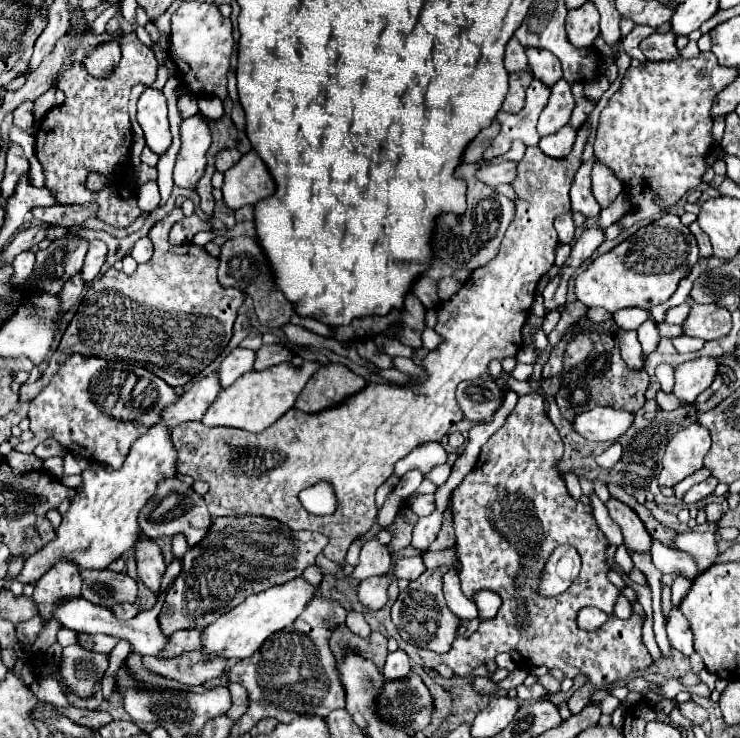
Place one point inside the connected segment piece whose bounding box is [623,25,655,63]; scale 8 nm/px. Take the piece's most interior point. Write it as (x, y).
(630, 43)

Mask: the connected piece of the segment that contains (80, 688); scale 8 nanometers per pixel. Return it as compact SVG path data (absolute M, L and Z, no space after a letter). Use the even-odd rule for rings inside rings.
M69 645L63 649L59 675L69 693L79 699L93 697L95 681L103 677L107 669L107 655L83 649L81 645Z

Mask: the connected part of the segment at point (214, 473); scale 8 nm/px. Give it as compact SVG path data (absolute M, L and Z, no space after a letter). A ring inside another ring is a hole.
M583 125L579 129L573 151L565 159L551 159L551 157L545 157L539 151L539 147L527 147L525 157L519 161L519 167L517 167L517 179L511 183L519 195L515 203L517 213L505 233L499 255L491 259L487 265L475 269L469 281L461 287L461 291L441 305L435 331L445 337L445 343L439 345L435 351L431 351L423 359L423 367L429 373L429 377L423 383L419 383L419 387L395 387L387 383L369 383L363 391L359 391L355 397L349 397L345 403L325 409L315 415L303 413L299 409L289 409L275 425L271 425L263 433L247 433L243 429L231 429L231 427L209 429L201 421L187 421L187 423L177 425L171 431L171 441L177 449L177 471L197 481L209 483L209 491L203 495L203 499L213 517L259 515L267 519L277 519L283 525L291 527L293 531L297 527L319 531L327 535L329 539L327 547L323 549L323 555L335 563L345 561L345 553L349 545L357 537L363 537L373 527L375 515L377 515L375 491L393 475L395 463L421 443L441 441L441 437L449 431L449 427L463 419L463 413L455 399L457 385L465 379L477 379L485 375L489 361L493 359L503 361L507 357L513 357L523 345L521 329L527 323L529 309L535 299L537 281L553 267L555 249L559 245L557 233L553 229L553 219L561 213L571 211L569 189L581 165L581 153L583 153L583 145L587 137L589 137L589 129L587 125ZM469 353L471 353L473 373L469 373ZM321 481L333 485L333 491L337 497L337 509L329 517L307 513L297 497L299 491L311 485L317 485ZM357 505L365 505L365 511L355 511Z

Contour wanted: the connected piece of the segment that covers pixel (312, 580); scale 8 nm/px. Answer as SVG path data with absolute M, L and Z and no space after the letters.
M317 565L307 567L307 569L301 573L301 577L303 577L309 585L313 585L313 587L319 587L319 583L321 583L321 573L319 573L319 567L317 567Z

